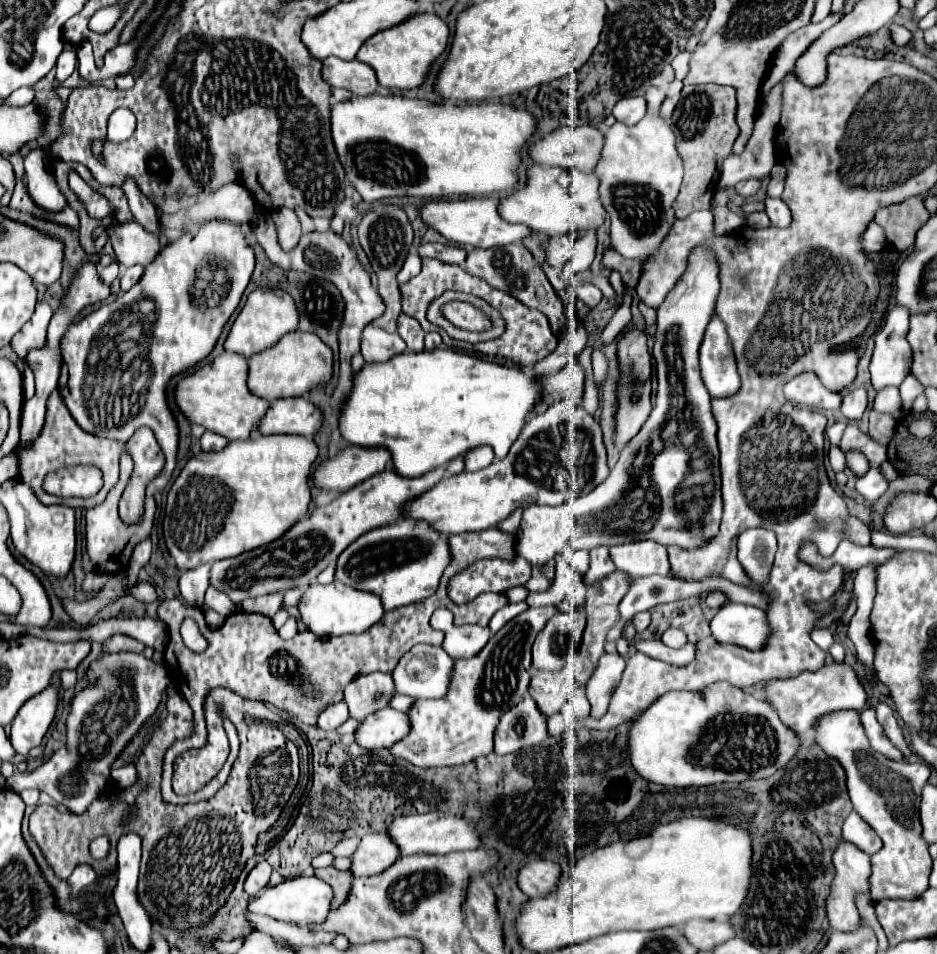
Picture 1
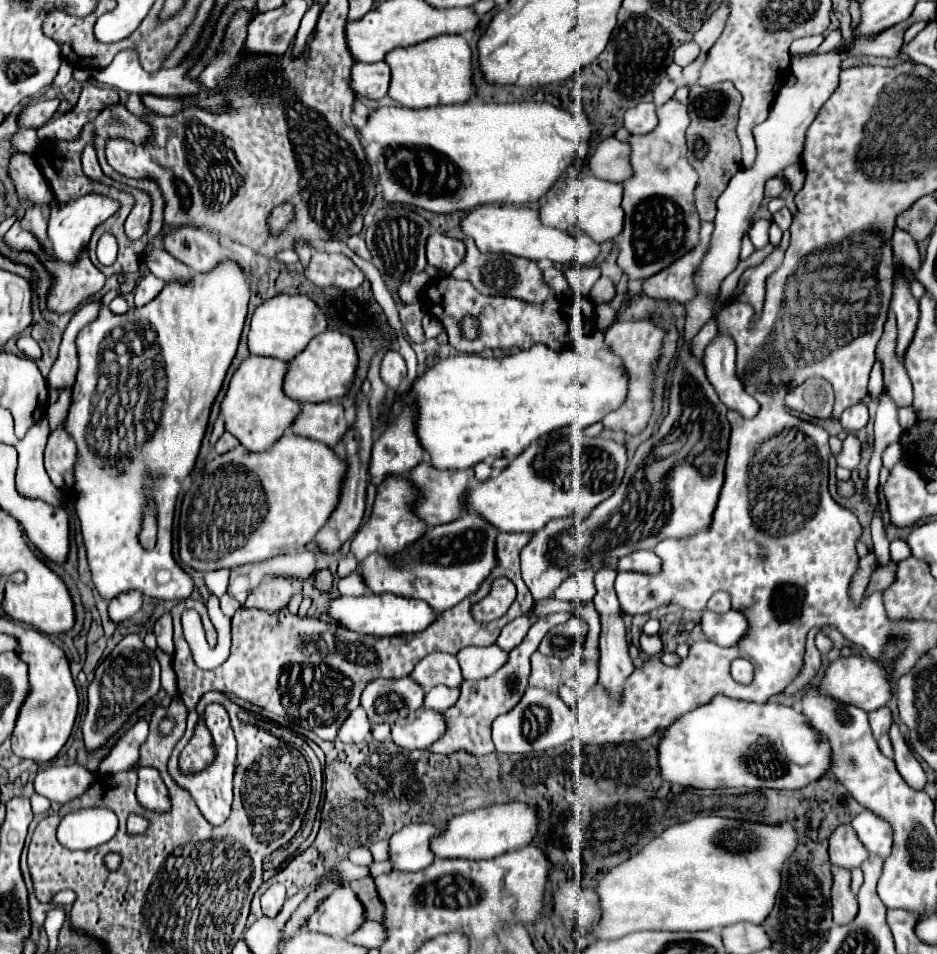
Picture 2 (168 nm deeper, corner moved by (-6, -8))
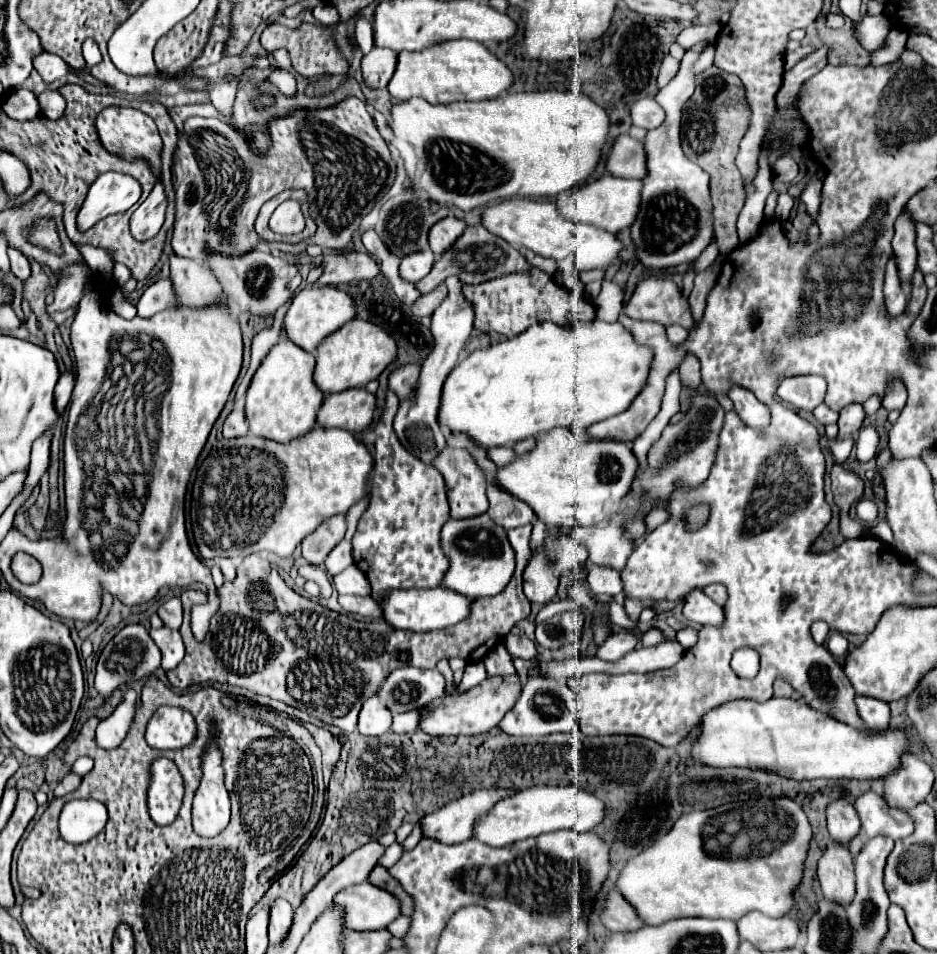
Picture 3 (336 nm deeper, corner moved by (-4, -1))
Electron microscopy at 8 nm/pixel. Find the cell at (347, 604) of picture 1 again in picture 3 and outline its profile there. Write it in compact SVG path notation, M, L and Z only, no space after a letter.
M395 589L395 591L385 591L375 603L381 609L381 619L395 629L433 631L433 629L451 627L453 623L465 619L465 615L469 613L471 599L465 599L463 595L445 589L413 589L413 591Z

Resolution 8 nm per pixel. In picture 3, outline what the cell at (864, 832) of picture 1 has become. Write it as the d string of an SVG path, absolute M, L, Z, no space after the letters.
M867 791L855 801L861 827L867 837L887 835L891 839L903 839L913 833L913 821L905 811L891 807L879 793Z

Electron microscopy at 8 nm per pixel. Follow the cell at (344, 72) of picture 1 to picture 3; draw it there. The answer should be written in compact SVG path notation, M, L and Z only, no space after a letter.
M373 49L371 53L363 55L361 59L361 71L363 81L369 89L383 89L387 87L397 63L397 53L389 49Z

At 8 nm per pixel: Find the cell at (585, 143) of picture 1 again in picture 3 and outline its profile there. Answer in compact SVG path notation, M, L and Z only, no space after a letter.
M619 135L607 155L605 171L613 177L643 179L645 177L645 155L641 155L641 141Z

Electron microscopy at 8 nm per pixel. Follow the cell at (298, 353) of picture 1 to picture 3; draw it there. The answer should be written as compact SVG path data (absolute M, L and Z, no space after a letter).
M353 319L319 343L315 355L313 383L323 393L339 393L353 387L365 387L369 381L377 379L379 373L395 359L395 353L397 345L389 335L385 335L385 331L373 327L373 323Z

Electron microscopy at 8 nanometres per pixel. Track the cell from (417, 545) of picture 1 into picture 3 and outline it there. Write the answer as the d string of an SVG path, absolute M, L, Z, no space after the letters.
M487 513L467 519L449 519L441 529L441 549L449 559L449 569L439 583L441 589L477 599L483 595L497 595L513 575L515 555L509 547L507 533Z

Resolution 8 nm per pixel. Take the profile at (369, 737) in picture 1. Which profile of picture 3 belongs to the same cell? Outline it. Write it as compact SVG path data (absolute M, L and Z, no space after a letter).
M489 677L477 687L469 689L459 697L443 697L435 707L427 707L419 719L419 729L431 737L435 735L479 735L491 731L509 707L513 707L521 691L521 677Z

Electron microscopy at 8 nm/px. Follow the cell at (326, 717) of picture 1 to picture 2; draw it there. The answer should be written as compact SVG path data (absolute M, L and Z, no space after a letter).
M359 706L351 712L351 716L345 720L345 724L339 730L339 740L343 742L363 742L371 734L371 720L367 718L367 712Z

